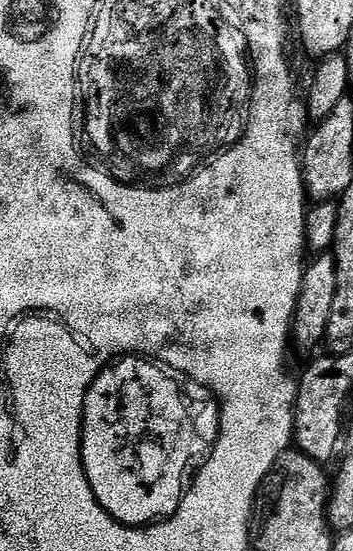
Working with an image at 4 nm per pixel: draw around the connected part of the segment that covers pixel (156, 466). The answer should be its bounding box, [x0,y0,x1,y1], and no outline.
[80,357,220,527]

